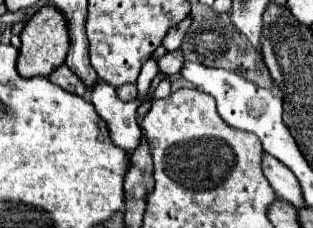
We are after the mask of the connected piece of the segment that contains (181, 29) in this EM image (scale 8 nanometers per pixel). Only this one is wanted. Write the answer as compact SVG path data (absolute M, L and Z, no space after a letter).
M184 19L184 21L180 21L176 27L172 27L168 33L166 33L166 37L164 37L164 41L162 41L162 45L166 47L166 51L176 51L176 49L180 49L180 43L184 41L184 35L188 33L188 27L192 25L192 19Z

